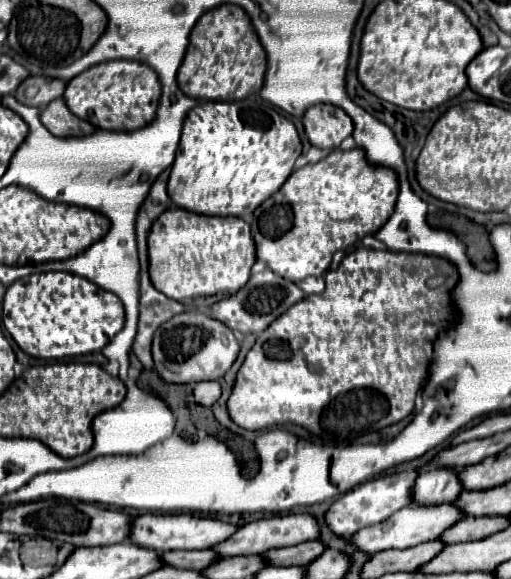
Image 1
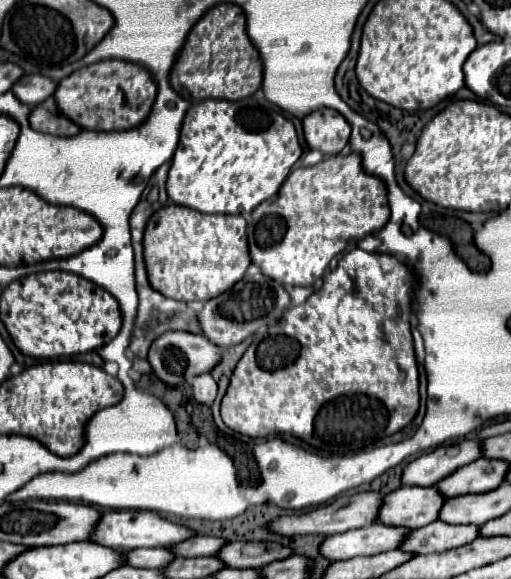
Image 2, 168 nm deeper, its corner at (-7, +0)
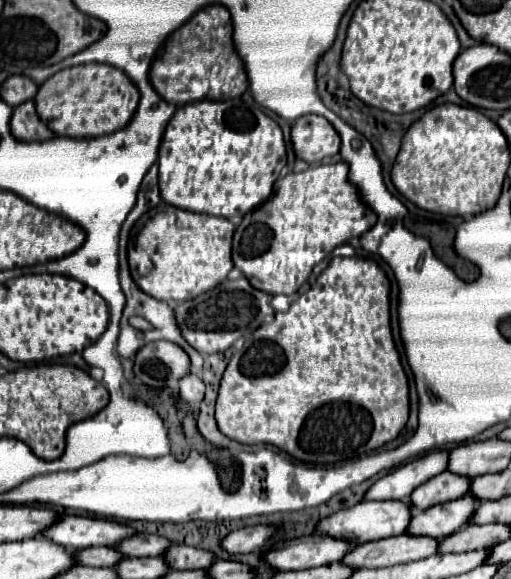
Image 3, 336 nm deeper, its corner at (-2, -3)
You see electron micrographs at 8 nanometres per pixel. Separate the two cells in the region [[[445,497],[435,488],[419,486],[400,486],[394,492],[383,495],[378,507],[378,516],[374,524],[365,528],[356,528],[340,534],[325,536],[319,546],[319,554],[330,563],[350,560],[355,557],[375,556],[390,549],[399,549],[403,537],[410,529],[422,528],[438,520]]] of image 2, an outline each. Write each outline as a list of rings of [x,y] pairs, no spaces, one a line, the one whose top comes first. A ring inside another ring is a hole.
[[[400,486],[383,495],[376,522],[406,529],[422,528],[438,520],[445,497],[435,488]]]
[[[378,522],[340,534],[325,536],[319,554],[330,563],[355,557],[375,556],[390,549],[399,549],[410,529],[385,526]]]

